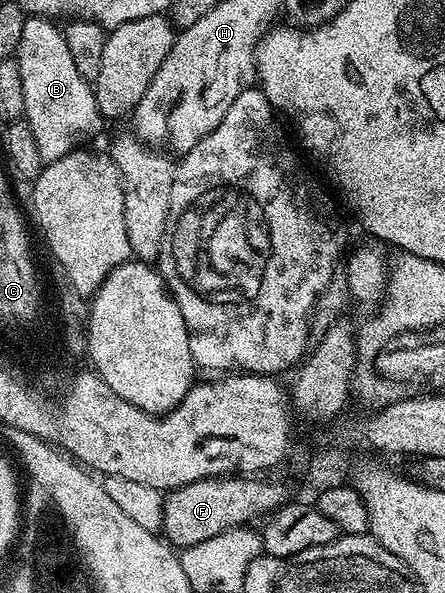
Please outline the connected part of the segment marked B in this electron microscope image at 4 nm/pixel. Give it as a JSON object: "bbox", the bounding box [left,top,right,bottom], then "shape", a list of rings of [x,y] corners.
{"bbox":[17,16,105,163],"shape":[[[28,16],[21,43],[17,54],[17,62],[20,67],[21,84],[24,87],[24,113],[27,126],[33,131],[37,139],[37,147],[41,151],[41,159],[44,163],[60,161],[65,155],[76,152],[86,143],[90,137],[95,137],[102,131],[105,119],[99,113],[95,102],[95,90],[81,77],[77,71],[73,58],[69,55],[69,48],[66,47],[64,30],[54,20],[46,17]]]}

